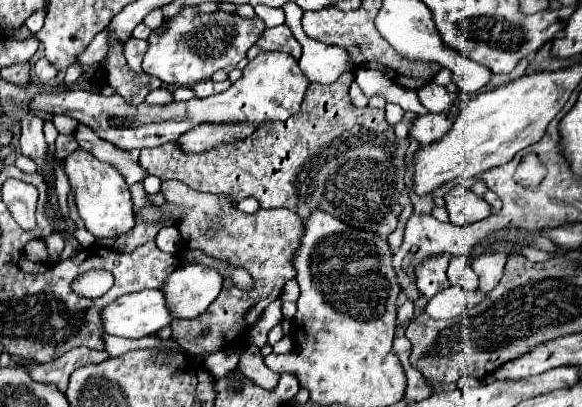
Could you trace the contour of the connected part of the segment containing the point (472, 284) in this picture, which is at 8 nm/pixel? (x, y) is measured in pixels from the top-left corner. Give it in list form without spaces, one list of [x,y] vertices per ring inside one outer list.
[[[452,257],[448,265],[448,281],[450,285],[458,285],[464,291],[476,291],[478,289],[478,277],[474,275],[470,261],[464,257]]]

